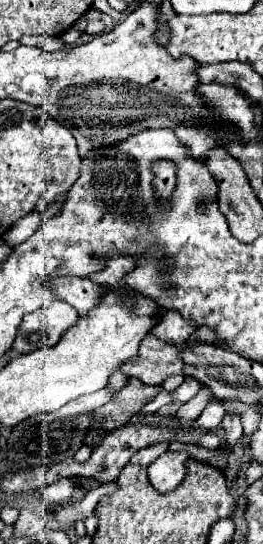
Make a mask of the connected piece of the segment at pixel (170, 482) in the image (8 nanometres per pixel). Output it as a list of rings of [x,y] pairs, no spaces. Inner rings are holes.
[[[167,451],[161,457],[157,457],[147,469],[151,485],[161,493],[167,493],[177,485],[181,485],[185,477],[187,459],[189,459],[187,453],[173,453],[173,451]]]

